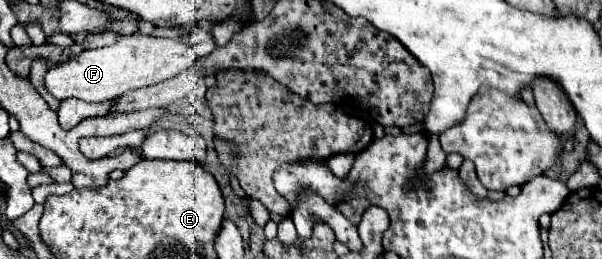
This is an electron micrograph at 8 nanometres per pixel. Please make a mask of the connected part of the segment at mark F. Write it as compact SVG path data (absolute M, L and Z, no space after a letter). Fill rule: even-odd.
M196 27L192 33L188 31L176 39L152 37L142 33L122 35L110 47L86 49L78 57L72 57L70 61L50 65L44 75L44 87L56 99L76 97L88 103L110 101L116 95L124 95L126 91L156 85L160 81L180 75L194 65L197 59L210 55L214 49L216 43L212 31L206 27Z

